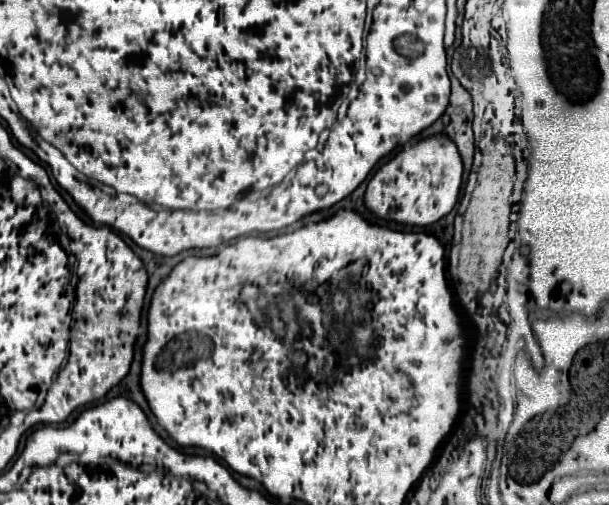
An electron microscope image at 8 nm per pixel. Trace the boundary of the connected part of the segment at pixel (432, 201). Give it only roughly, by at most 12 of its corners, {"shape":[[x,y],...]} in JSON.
{"shape":[[447,136],[409,142],[373,174],[365,206],[429,226],[457,204]]}

